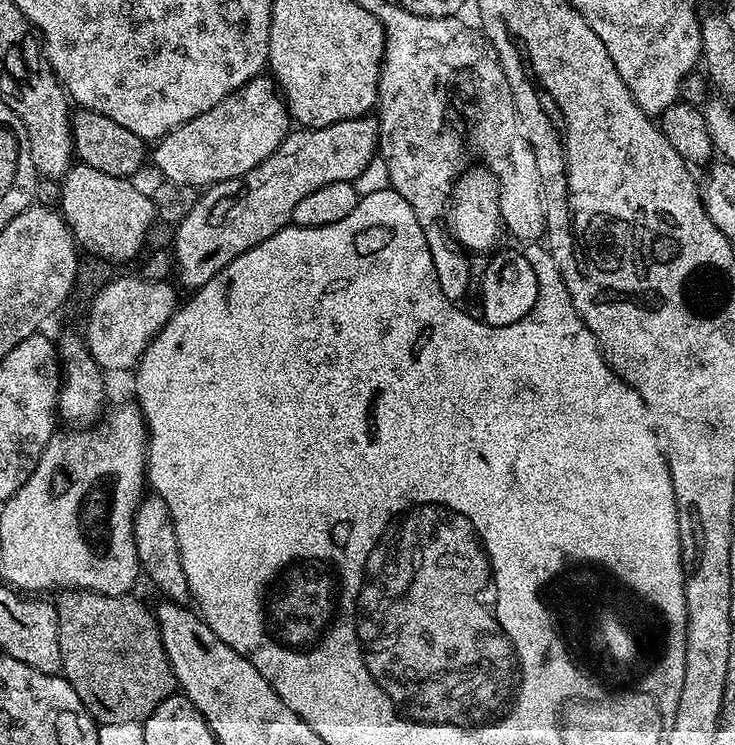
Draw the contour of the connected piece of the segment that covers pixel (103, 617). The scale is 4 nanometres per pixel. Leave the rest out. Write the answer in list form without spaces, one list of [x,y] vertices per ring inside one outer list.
[[[74,588],[61,591],[54,600],[58,614],[58,650],[62,654],[62,675],[70,682],[70,686],[74,686],[92,719],[100,724],[139,724],[151,714],[154,706],[161,704],[178,688],[176,675],[172,672],[168,655],[162,646],[160,628],[156,624],[153,609],[147,608],[134,597],[132,594],[107,596],[101,592]]]

